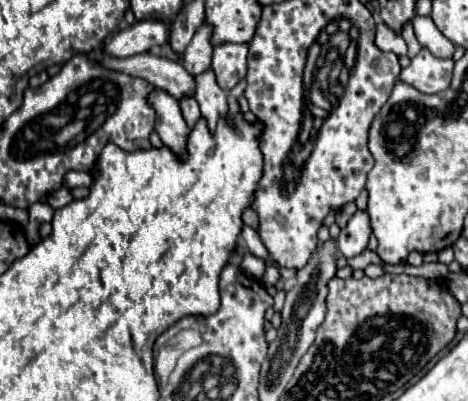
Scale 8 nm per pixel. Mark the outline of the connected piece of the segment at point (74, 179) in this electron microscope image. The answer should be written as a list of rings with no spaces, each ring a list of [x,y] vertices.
[[[72,172],[72,174],[68,174],[68,178],[64,178],[64,186],[68,186],[68,188],[76,188],[76,186],[90,186],[90,184],[92,184],[92,176],[90,176],[90,174]]]

